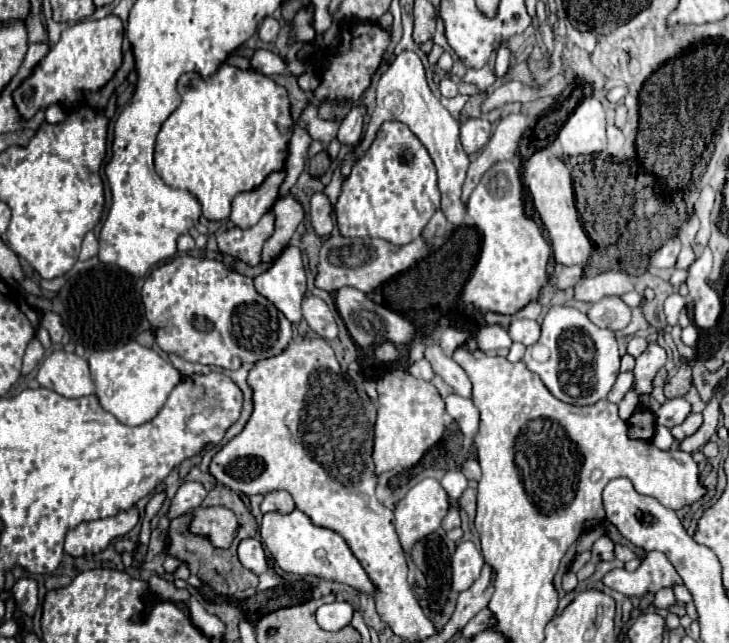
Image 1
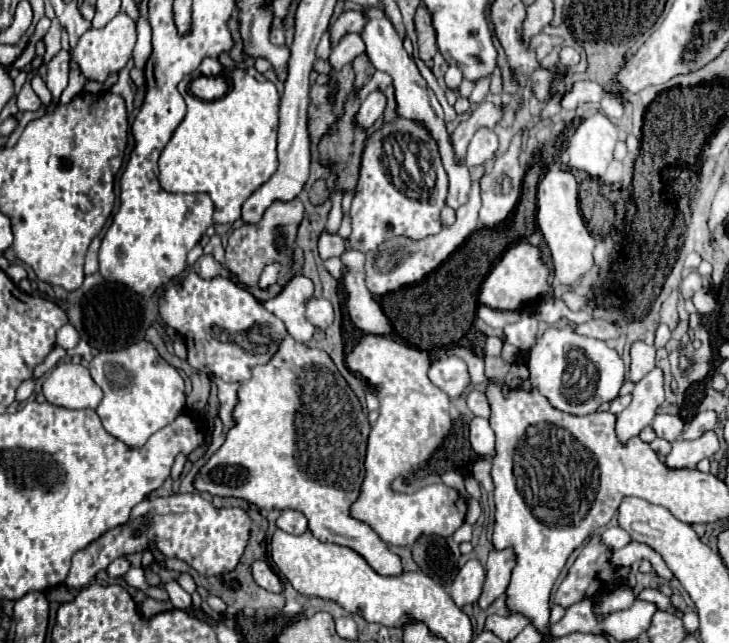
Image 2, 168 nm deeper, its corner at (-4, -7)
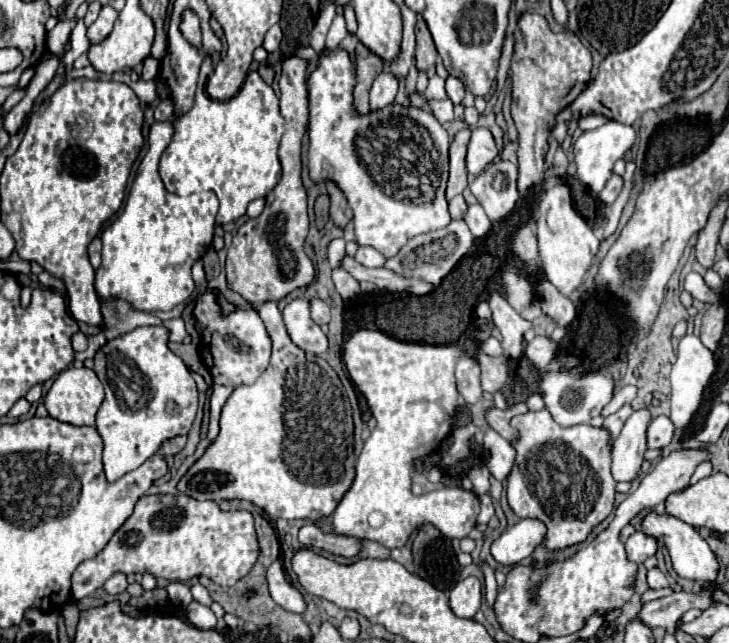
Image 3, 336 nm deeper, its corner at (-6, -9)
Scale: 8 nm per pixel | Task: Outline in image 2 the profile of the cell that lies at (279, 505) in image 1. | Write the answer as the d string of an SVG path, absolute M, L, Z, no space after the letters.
M283 510L281 516L277 518L277 528L289 532L289 534L303 534L307 530L307 518L299 510Z

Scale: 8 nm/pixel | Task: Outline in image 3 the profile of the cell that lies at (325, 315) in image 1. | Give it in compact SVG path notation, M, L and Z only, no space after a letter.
M313 298L313 300L309 300L309 306L311 306L311 318L313 318L313 322L315 324L327 324L329 322L329 306L323 302L323 300L319 300L319 298Z

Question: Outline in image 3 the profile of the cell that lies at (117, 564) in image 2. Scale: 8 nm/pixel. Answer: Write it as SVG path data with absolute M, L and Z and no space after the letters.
M125 574L111 576L111 578L109 578L109 580L103 584L103 590L105 590L107 594L111 594L111 596L121 594L125 588L127 588L127 578L125 578Z

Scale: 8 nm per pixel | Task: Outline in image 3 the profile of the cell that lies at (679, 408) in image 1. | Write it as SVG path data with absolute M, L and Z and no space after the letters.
M657 416L647 428L647 448L663 448L673 440L673 422L667 416Z

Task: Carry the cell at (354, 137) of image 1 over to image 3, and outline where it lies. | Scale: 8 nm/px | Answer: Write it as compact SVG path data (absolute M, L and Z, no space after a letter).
M381 72L371 88L371 110L389 106L397 96L399 80L391 72Z

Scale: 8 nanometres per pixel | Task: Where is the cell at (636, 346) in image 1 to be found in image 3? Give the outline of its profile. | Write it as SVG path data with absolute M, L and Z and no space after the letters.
M625 386L625 388L621 388L619 392L615 392L615 396L613 396L613 400L603 408L603 412L601 412L601 416L603 418L607 418L607 416L611 416L611 414L615 414L621 406L625 406L625 404L631 404L631 400L637 396L637 388L635 386Z

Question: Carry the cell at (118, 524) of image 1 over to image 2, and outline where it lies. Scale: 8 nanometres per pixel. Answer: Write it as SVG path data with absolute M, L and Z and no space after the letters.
M173 494L167 498L143 500L131 510L127 524L107 530L103 536L93 540L89 546L73 554L71 570L65 580L69 588L83 588L91 578L107 568L115 558L127 556L133 552L143 552L149 548L149 542L155 540L155 546L165 556L175 556L195 568L199 574L227 574L231 572L249 540L251 518L241 508L215 508L209 500L193 494Z

